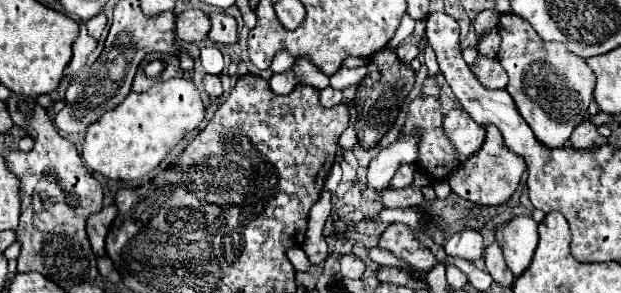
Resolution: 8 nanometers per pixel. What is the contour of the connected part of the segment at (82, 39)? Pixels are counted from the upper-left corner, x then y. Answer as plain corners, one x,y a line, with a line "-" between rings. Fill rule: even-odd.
81,20
81,34
79,34
79,38
77,38
75,44
73,44
73,58
71,58
69,66
65,68
65,76
77,74
77,72
83,68
87,56
89,56
95,48
97,48
97,40
95,40
93,36
89,36
89,32
87,32
87,28
85,28
85,22

